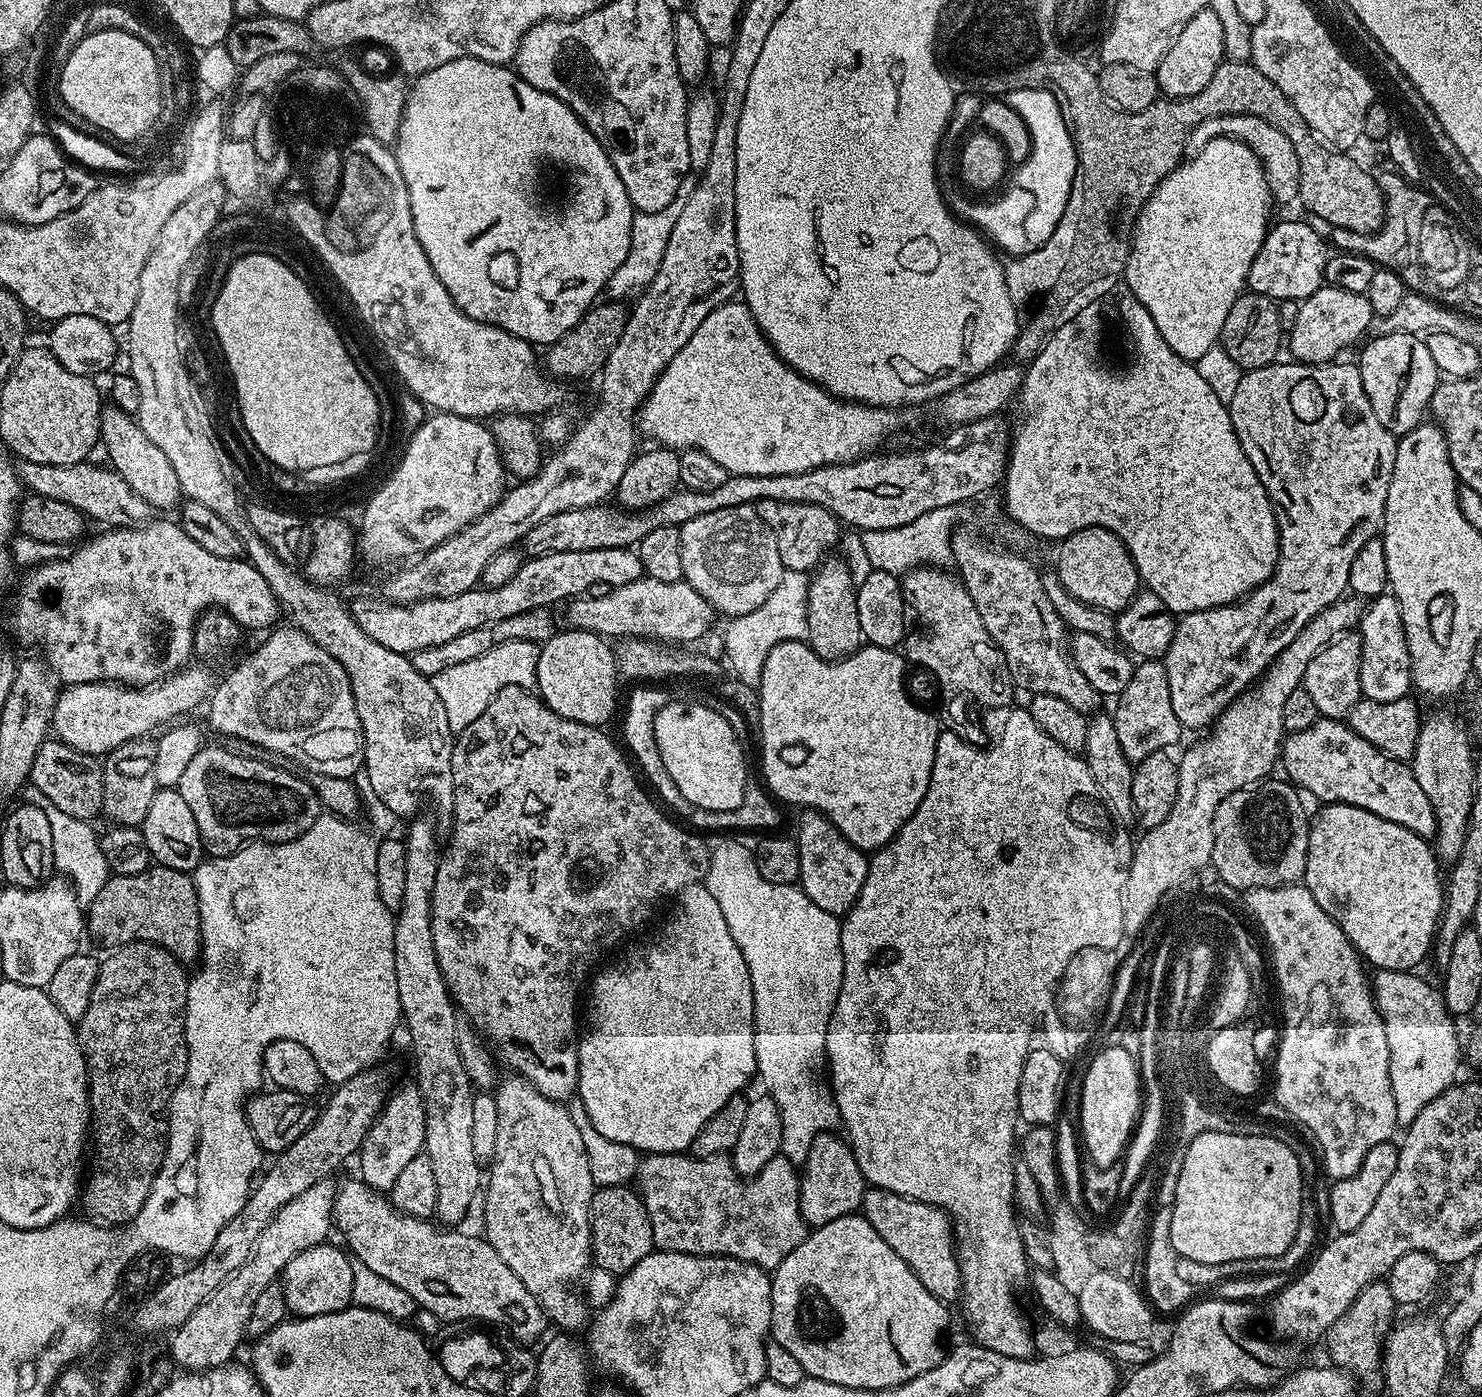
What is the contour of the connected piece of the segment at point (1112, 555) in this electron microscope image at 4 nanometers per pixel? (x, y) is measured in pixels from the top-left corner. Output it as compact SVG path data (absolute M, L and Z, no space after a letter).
M1083 528L1077 532L1072 532L1062 541L1059 541L1060 553L1056 556L1054 571L1060 576L1062 586L1082 602L1093 604L1103 612L1117 614L1127 606L1128 602L1135 598L1141 591L1142 581L1126 546L1110 530L1105 528Z

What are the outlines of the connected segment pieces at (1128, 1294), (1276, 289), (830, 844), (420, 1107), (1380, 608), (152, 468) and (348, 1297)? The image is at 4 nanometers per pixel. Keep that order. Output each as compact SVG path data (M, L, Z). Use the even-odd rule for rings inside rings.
M1097 1270L1087 1279L1086 1286L1082 1287L1079 1293L1081 1321L1086 1326L1088 1323L1089 1330L1097 1332L1101 1341L1138 1343L1149 1339L1147 1336L1152 1332L1154 1309L1143 1291L1134 1285L1132 1280L1118 1278L1118 1274Z
M1284 220L1281 224L1273 223L1254 262L1250 262L1247 291L1269 296L1277 302L1310 298L1310 294L1325 287L1324 271L1329 255L1330 248L1324 245L1323 238L1306 221Z
M804 810L799 815L800 833L795 833L794 836L798 846L798 854L800 855L800 879L798 886L806 894L806 898L810 898L810 902L814 902L814 906L826 910L826 914L843 918L854 906L854 902L862 890L862 882L866 882L869 857L861 849L855 848L822 813Z
M408 1082L400 1089L393 1091L384 1104L384 1109L364 1136L360 1144L358 1161L360 1160L359 1179L377 1192L387 1193L393 1186L398 1173L424 1151L424 1135L426 1134L426 1114L422 1094L415 1083Z
M1390 594L1375 597L1365 607L1359 622L1360 632L1360 695L1374 702L1394 702L1405 699L1413 691L1412 658L1404 640L1402 614L1398 602Z
M108 402L100 410L100 439L99 443L104 444L108 451L107 463L113 472L117 472L124 479L126 486L142 498L153 510L160 508L175 509L181 503L182 493L178 474L174 474L174 465L168 461L166 454L146 438L146 430L142 430L139 420L135 415L122 410L117 404Z
M325 1242L310 1246L310 1250L302 1250L288 1260L282 1273L282 1287L285 1309L293 1317L334 1314L352 1304L354 1264L349 1253L340 1248L335 1248L332 1242Z

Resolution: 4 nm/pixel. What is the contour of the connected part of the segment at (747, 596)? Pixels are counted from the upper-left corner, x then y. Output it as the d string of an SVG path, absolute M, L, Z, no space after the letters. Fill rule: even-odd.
M753 505L730 506L710 514L698 514L698 518L690 518L690 522L679 525L679 530L684 581L694 586L694 590L725 618L758 610L785 572L778 554L778 542Z

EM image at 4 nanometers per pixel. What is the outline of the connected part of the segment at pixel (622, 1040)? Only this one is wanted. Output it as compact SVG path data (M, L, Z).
M703 883L691 884L679 893L680 905L676 913L664 924L664 929L653 940L632 948L621 960L601 967L595 973L592 984L592 997L588 1004L588 1033L583 1033L577 1043L578 1050L578 1101L585 1108L586 1114L593 1123L594 1130L608 1138L610 1142L624 1143L635 1148L640 1154L654 1152L682 1152L687 1153L692 1147L694 1138L730 1102L730 1098L741 1095L745 1091L748 1079L756 1076L756 1059L754 1058L754 986L750 982L750 970L746 966L746 958L742 958L742 950L730 935L730 926L726 926L726 918L722 918L722 909L718 902L714 902L714 894Z

